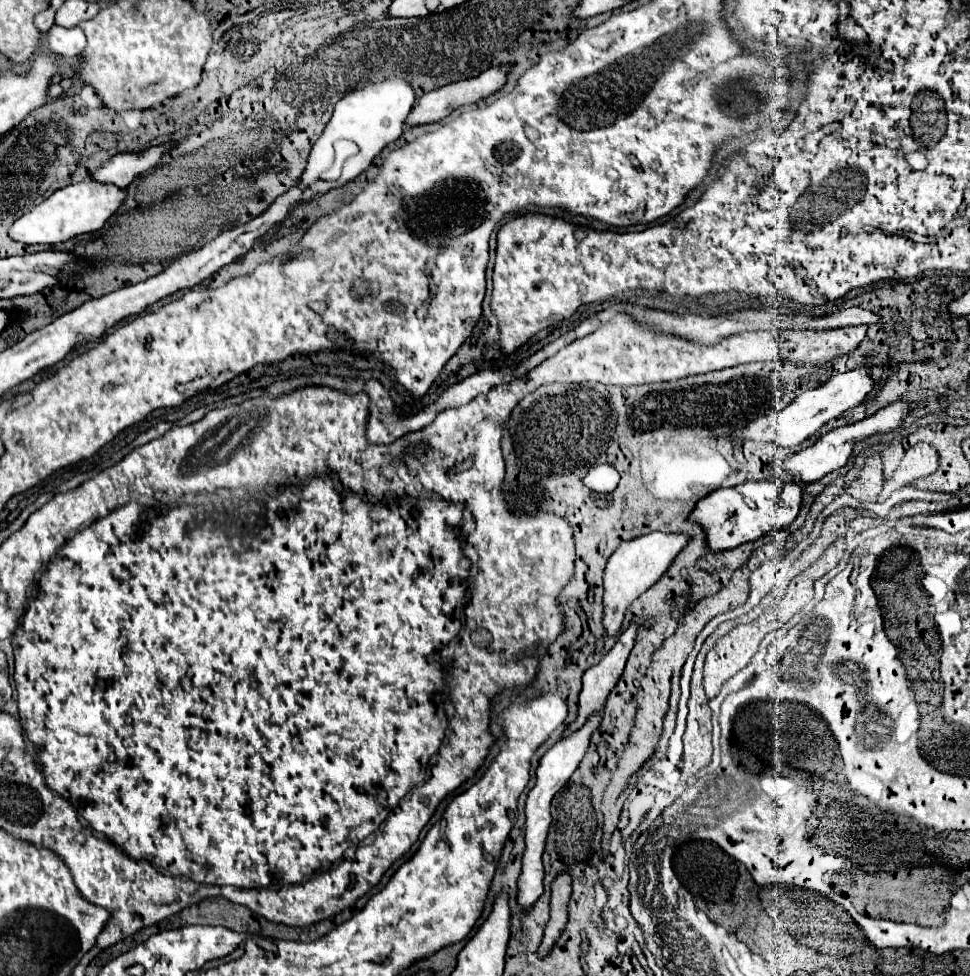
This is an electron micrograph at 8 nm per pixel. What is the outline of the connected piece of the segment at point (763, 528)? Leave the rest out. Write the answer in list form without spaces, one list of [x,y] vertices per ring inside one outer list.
[[[745,482],[735,488],[719,488],[705,496],[693,512],[689,514],[689,522],[699,524],[705,530],[705,542],[709,542],[709,550],[733,550],[739,544],[761,538],[763,534],[789,526],[799,514],[801,506],[801,484],[791,482]]]

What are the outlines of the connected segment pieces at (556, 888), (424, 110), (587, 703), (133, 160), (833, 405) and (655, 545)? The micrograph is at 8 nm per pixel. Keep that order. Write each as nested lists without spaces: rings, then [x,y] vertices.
[[[557,874],[557,878],[551,884],[551,918],[545,926],[545,934],[539,946],[539,958],[545,958],[549,950],[553,950],[555,942],[559,940],[561,930],[565,928],[565,922],[569,918],[567,904],[569,904],[569,894],[571,894],[571,878],[569,874]]]
[[[511,64],[493,66],[493,68],[481,72],[481,74],[475,76],[475,78],[461,80],[461,82],[453,82],[453,84],[447,84],[447,86],[443,86],[443,88],[437,88],[437,90],[433,90],[433,92],[423,94],[423,96],[419,98],[417,106],[411,110],[411,114],[409,114],[409,118],[407,118],[405,124],[407,124],[407,126],[417,126],[417,124],[439,122],[439,120],[443,120],[445,116],[449,116],[451,112],[455,112],[457,108],[467,106],[467,104],[473,104],[473,102],[477,102],[477,100],[483,100],[483,98],[487,98],[487,96],[499,92],[499,90],[505,86],[505,82],[507,82],[509,70],[511,70]]]
[[[631,624],[625,632],[621,632],[619,640],[603,656],[603,660],[585,672],[583,690],[579,694],[577,720],[573,724],[569,724],[569,728],[563,732],[563,736],[569,736],[571,732],[579,730],[589,720],[589,716],[593,716],[595,712],[601,712],[605,708],[605,700],[607,700],[609,692],[613,690],[613,686],[619,682],[619,678],[623,674],[625,662],[635,644],[635,634],[637,634],[637,626]]]
[[[167,142],[161,146],[147,148],[137,154],[117,154],[113,156],[105,166],[101,166],[95,174],[93,180],[97,182],[111,182],[115,186],[129,186],[139,174],[155,168],[165,152],[169,152],[175,146],[175,142]]]
[[[863,368],[831,376],[825,384],[799,394],[787,408],[783,408],[779,412],[767,412],[763,416],[757,416],[745,428],[735,430],[733,436],[743,438],[743,440],[753,440],[753,442],[775,442],[779,446],[791,446],[791,448],[799,446],[805,438],[813,436],[823,424],[837,418],[845,410],[861,404],[863,396],[867,392],[871,392],[871,388],[873,388],[873,378]]]
[[[651,532],[641,538],[623,542],[613,556],[607,562],[605,578],[603,578],[603,628],[607,636],[615,636],[621,630],[621,622],[625,616],[625,610],[631,606],[631,602],[643,594],[649,586],[653,586],[665,570],[671,566],[673,558],[681,552],[681,548],[687,544],[687,536],[683,534],[665,534],[665,532]]]

